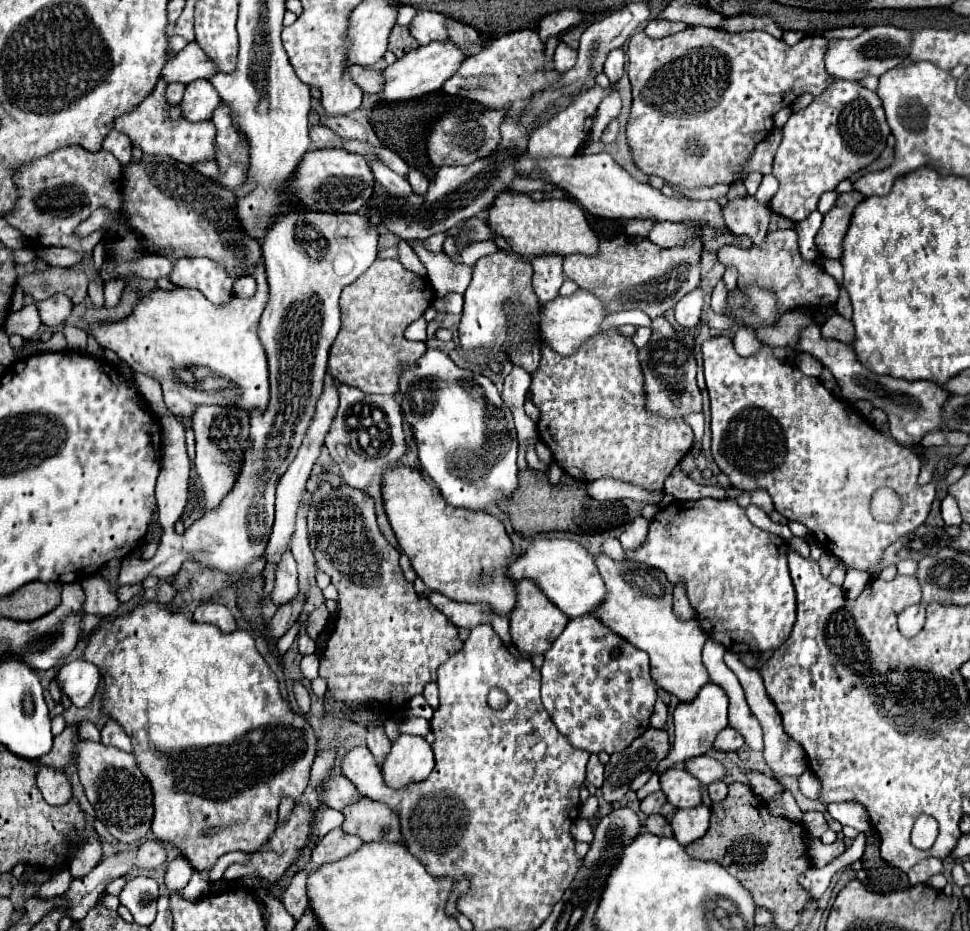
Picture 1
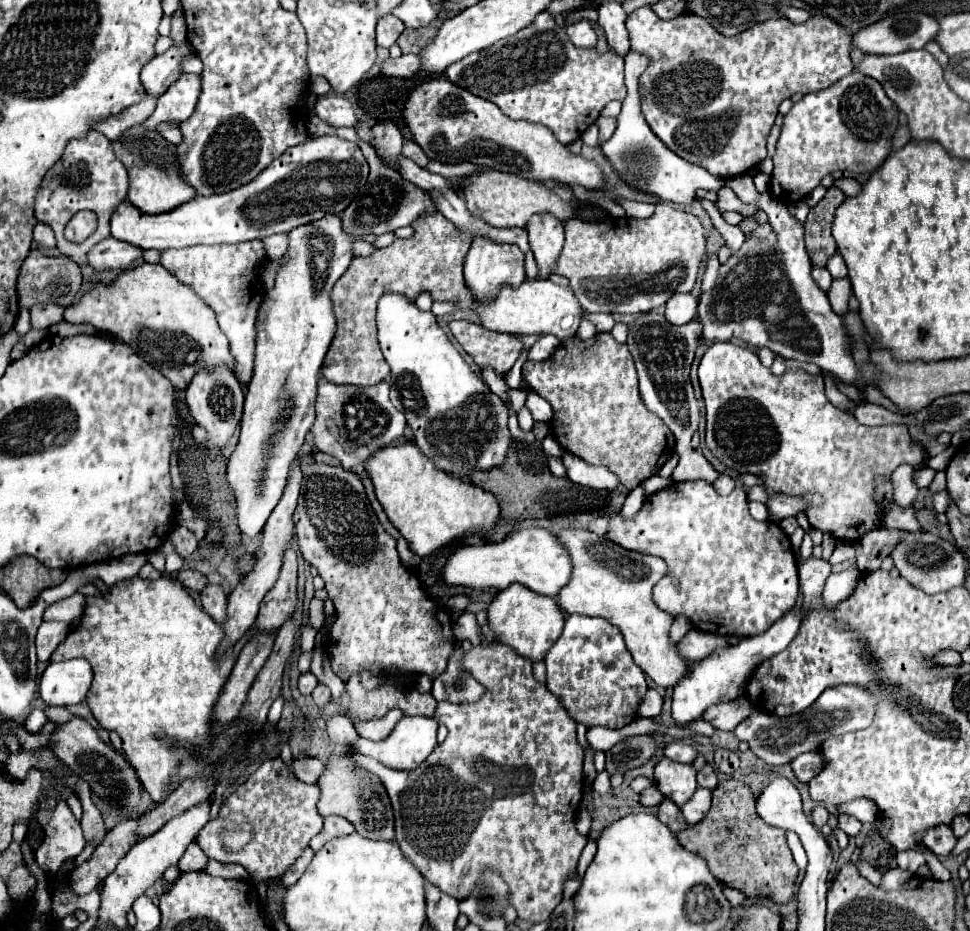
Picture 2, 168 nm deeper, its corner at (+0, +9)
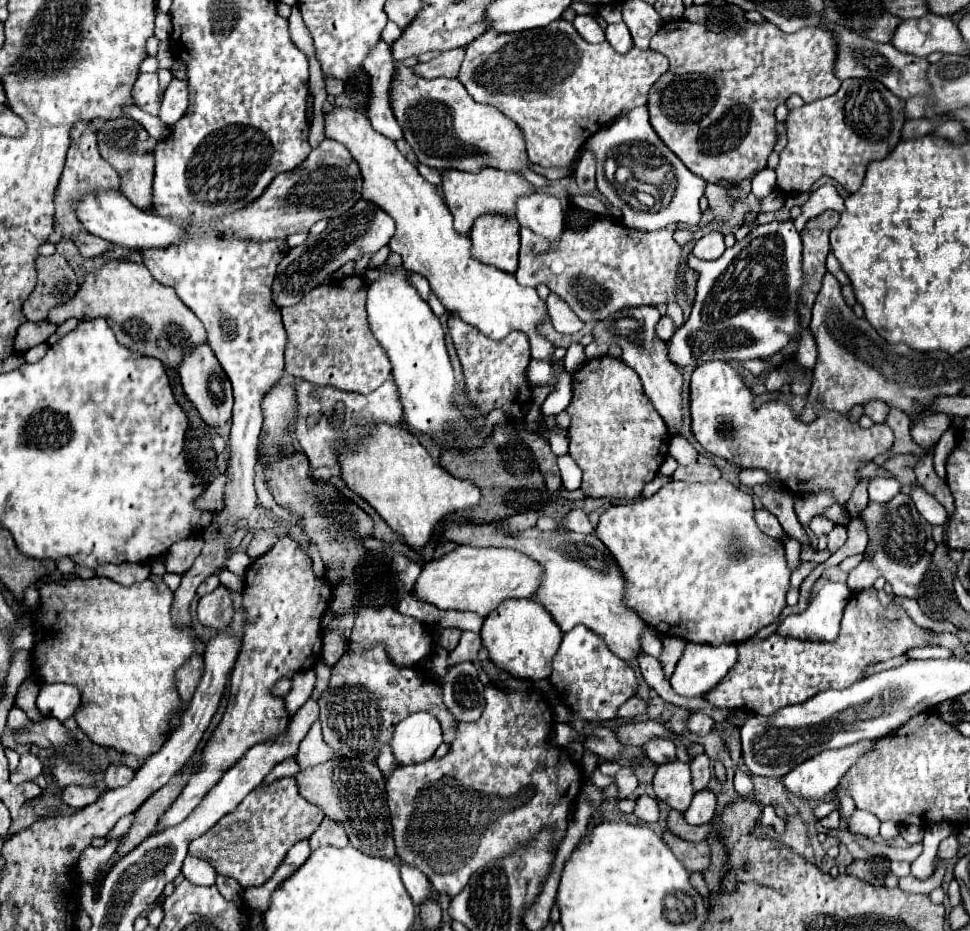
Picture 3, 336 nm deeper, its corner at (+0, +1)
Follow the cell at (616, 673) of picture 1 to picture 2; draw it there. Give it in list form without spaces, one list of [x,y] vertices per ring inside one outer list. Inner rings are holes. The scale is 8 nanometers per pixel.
[[[570,614],[558,642],[546,654],[546,686],[562,702],[572,720],[592,726],[624,728],[636,720],[640,698],[648,690],[646,676],[634,664],[622,634],[602,618]]]

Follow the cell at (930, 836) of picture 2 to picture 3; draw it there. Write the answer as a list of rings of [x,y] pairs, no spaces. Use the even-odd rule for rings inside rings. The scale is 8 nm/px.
[[[914,844],[914,846],[908,846],[908,848],[892,848],[892,846],[886,846],[886,856],[890,860],[906,860],[906,862],[914,862],[922,852],[922,844]]]

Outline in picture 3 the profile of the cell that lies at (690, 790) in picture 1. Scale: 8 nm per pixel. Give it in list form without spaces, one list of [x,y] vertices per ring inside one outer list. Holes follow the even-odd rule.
[[[680,760],[658,766],[654,774],[654,792],[656,798],[666,802],[670,808],[678,812],[686,812],[694,796],[690,766]]]

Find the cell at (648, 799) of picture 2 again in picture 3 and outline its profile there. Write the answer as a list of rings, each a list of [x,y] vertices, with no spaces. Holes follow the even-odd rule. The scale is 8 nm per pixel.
[[[640,796],[634,808],[634,816],[642,822],[656,822],[658,820],[658,802],[650,796]]]

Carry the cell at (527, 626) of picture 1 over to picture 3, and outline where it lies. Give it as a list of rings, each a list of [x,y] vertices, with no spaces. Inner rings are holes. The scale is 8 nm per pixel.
[[[510,598],[498,604],[498,608],[486,616],[480,634],[482,644],[488,648],[488,658],[496,666],[516,678],[528,680],[544,680],[550,676],[550,664],[562,640],[562,630],[558,628],[550,612],[536,600],[524,598]]]

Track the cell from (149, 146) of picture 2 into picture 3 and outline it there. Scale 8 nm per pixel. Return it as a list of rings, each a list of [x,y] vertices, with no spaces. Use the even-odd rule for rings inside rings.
[[[132,118],[106,120],[100,124],[100,130],[98,130],[98,146],[100,146],[102,158],[108,160],[108,164],[120,174],[124,196],[140,210],[150,210],[154,204],[152,182],[154,182],[154,146],[156,144],[158,140],[148,136],[148,132]]]

